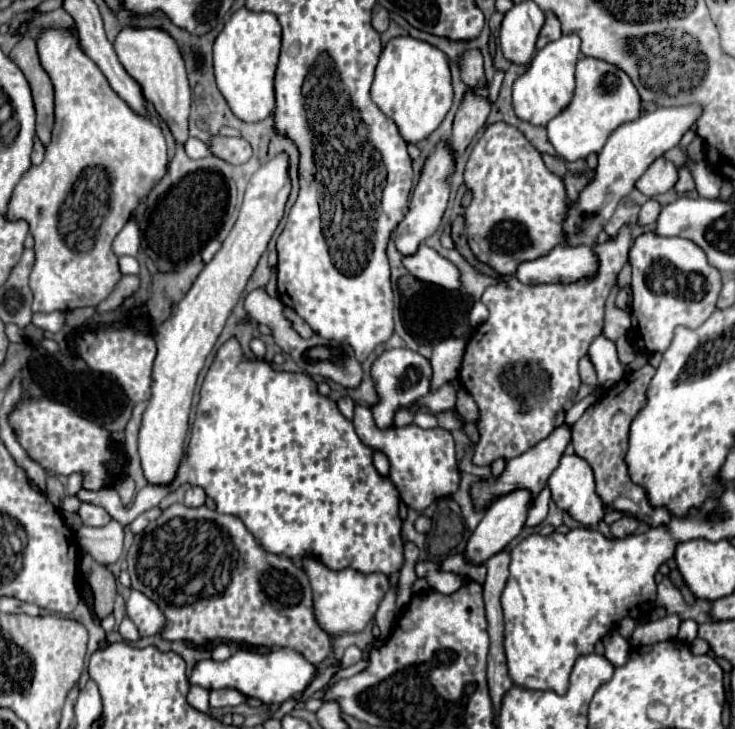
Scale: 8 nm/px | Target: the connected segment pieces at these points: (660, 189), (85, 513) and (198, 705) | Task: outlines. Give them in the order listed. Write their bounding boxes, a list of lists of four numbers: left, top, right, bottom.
[[636,158,678,198],[78,502,110,526],[188,686,210,712]]

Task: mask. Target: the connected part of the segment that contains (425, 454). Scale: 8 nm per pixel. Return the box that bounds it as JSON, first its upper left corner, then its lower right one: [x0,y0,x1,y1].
[352,406,460,512]

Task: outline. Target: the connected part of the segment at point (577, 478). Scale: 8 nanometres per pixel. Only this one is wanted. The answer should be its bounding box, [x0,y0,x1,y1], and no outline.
[548,454,604,526]

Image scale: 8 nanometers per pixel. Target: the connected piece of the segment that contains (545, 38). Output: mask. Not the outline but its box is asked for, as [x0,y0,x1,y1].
[536,14,562,50]

